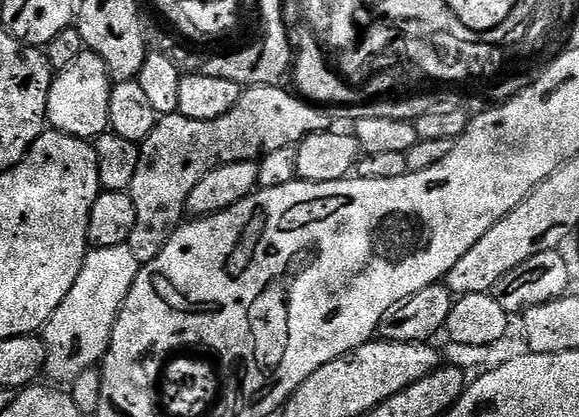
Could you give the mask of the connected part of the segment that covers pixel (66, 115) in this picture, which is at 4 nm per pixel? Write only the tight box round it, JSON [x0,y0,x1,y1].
[46,50,112,142]

